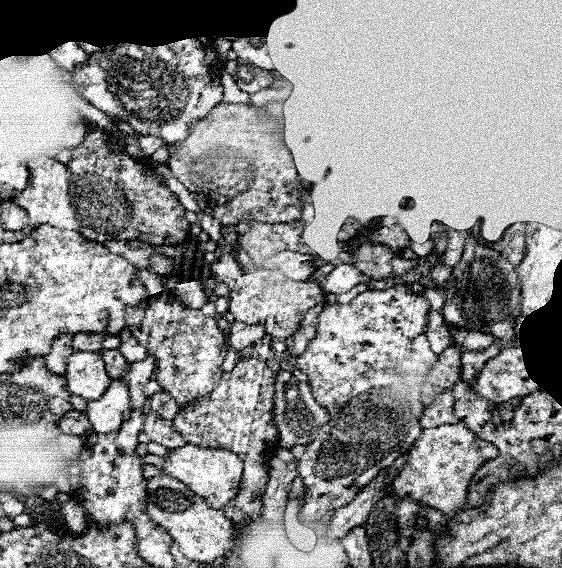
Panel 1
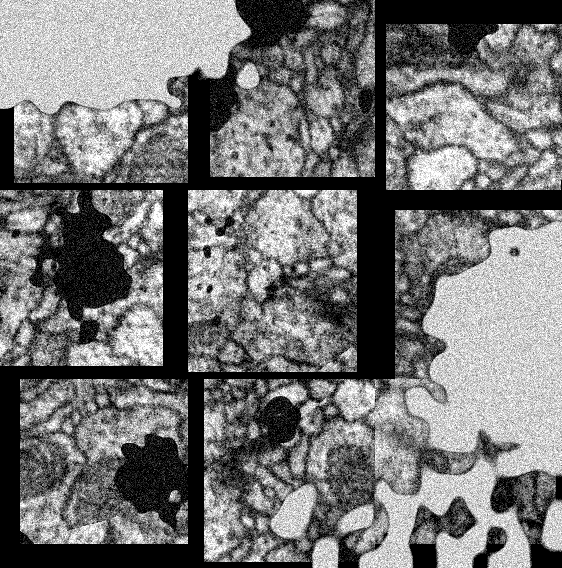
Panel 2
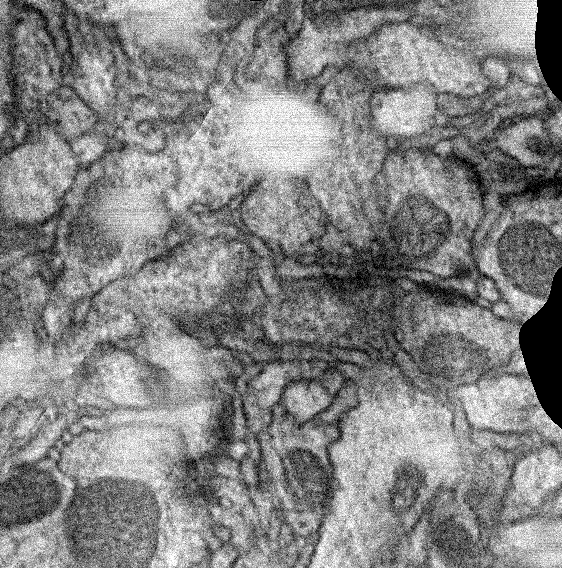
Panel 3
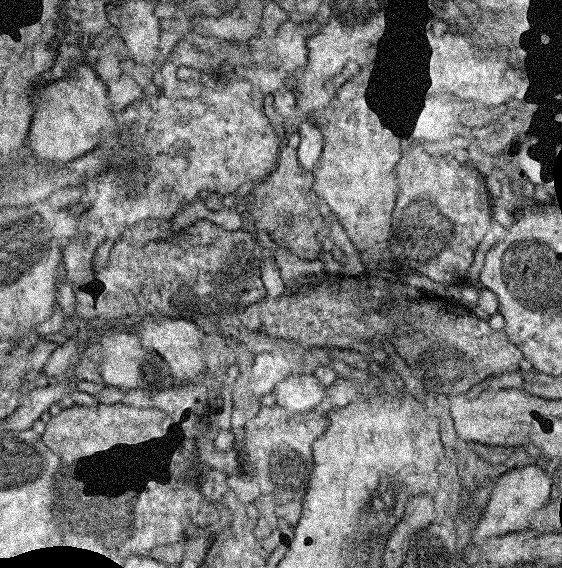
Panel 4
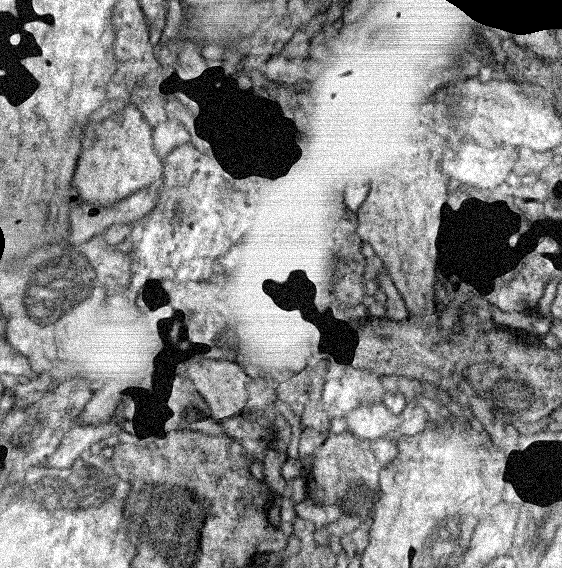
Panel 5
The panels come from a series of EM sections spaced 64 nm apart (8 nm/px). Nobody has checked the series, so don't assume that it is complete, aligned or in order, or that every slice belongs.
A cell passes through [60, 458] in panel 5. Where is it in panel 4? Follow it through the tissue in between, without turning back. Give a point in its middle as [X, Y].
[30, 408]

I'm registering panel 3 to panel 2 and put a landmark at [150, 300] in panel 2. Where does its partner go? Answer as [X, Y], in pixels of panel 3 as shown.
[164, 301]

